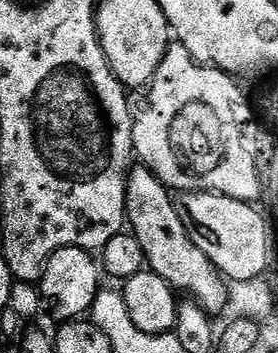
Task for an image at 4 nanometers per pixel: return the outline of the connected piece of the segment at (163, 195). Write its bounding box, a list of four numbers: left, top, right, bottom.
[126,165,228,316]

